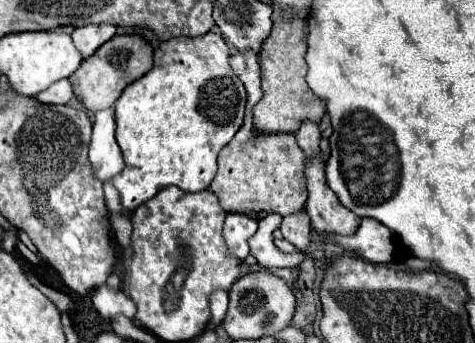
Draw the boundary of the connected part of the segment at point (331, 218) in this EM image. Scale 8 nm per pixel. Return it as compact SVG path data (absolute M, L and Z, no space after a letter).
M321 141L319 155L305 157L305 183L309 199L305 209L311 217L311 227L319 233L351 235L359 225L359 217L339 205L337 195L329 189L325 177L325 163L329 159L329 141Z

